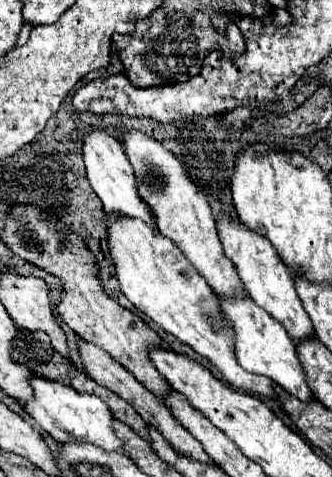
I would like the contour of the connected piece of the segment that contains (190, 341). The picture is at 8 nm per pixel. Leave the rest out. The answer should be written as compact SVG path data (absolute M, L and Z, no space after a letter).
M108 214L106 218L108 242L120 290L136 306L136 310L152 318L166 332L170 332L180 342L188 344L194 352L210 360L210 364L214 364L220 370L220 374L232 388L274 400L274 382L266 376L250 374L238 364L234 356L234 330L228 324L222 326L218 332L214 330L214 322L222 320L218 296L196 272L196 268L186 260L180 248L166 236L154 236L150 226L142 220L132 220L124 216L112 218Z

